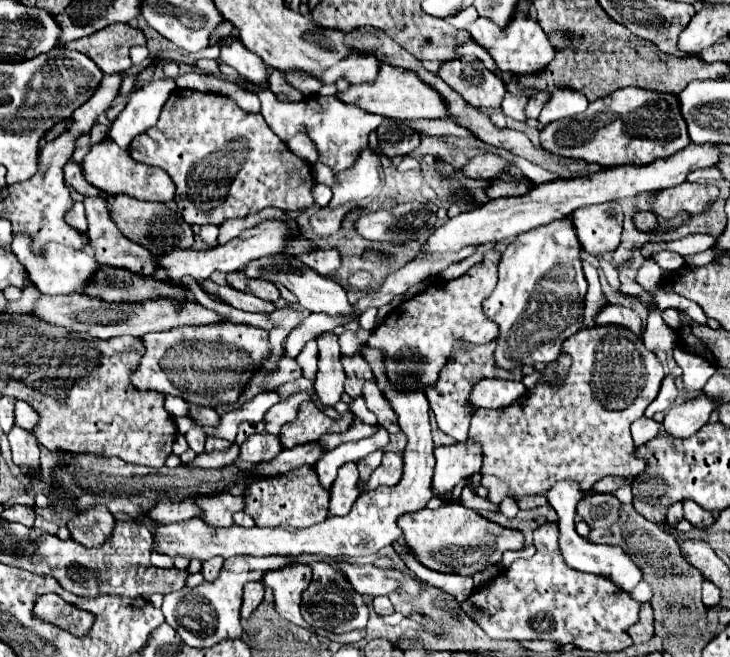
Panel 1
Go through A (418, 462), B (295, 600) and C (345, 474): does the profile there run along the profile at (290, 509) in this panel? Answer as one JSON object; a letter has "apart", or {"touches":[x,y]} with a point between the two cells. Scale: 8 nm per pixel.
{"A":{"touches":[292,526]},"B":"apart","C":{"touches":[328,503]}}

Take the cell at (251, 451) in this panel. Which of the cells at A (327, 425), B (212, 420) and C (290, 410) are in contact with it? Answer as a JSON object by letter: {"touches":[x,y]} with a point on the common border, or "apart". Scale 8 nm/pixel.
{"A":{"touches":[280,441]},"B":"apart","C":{"touches":[271,432]}}

